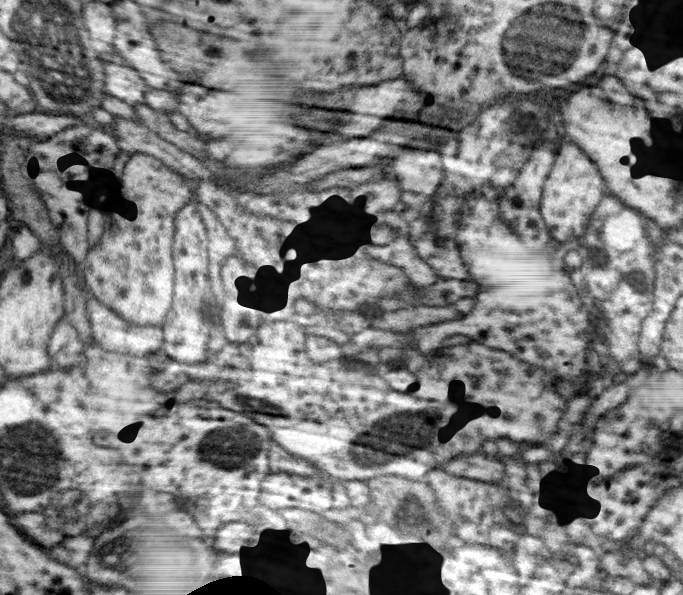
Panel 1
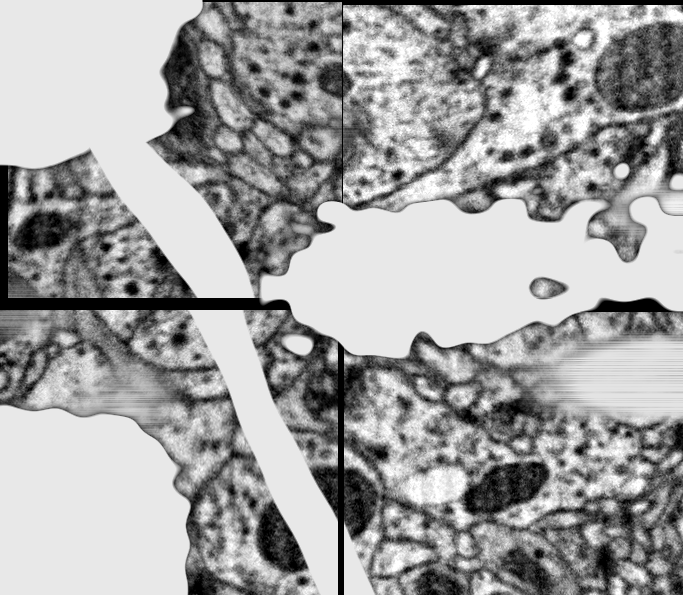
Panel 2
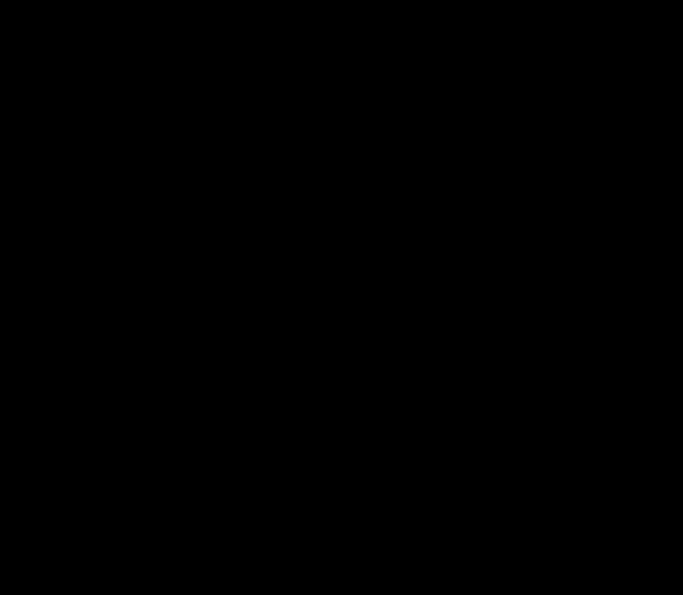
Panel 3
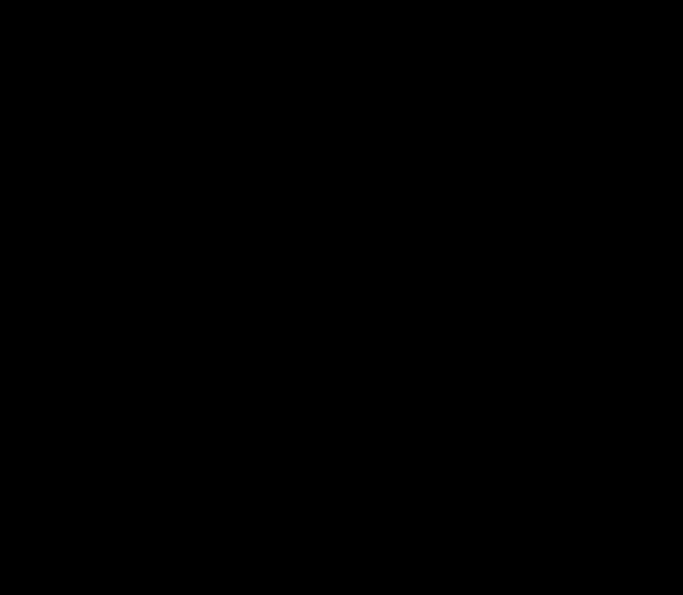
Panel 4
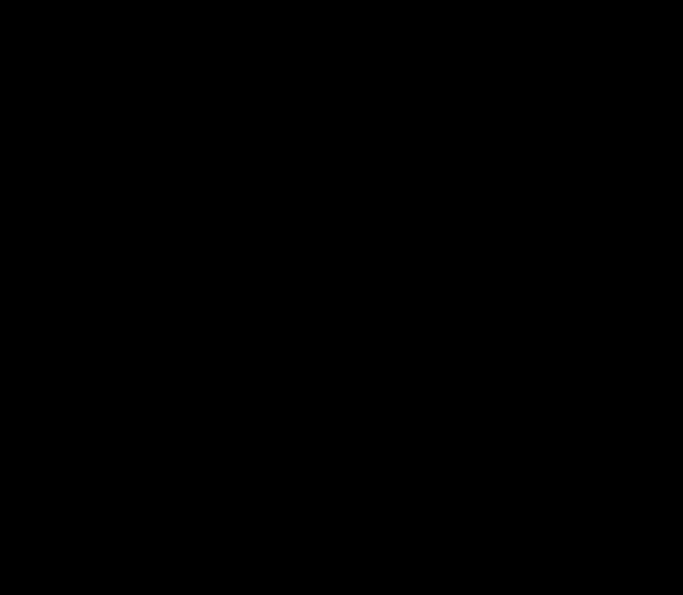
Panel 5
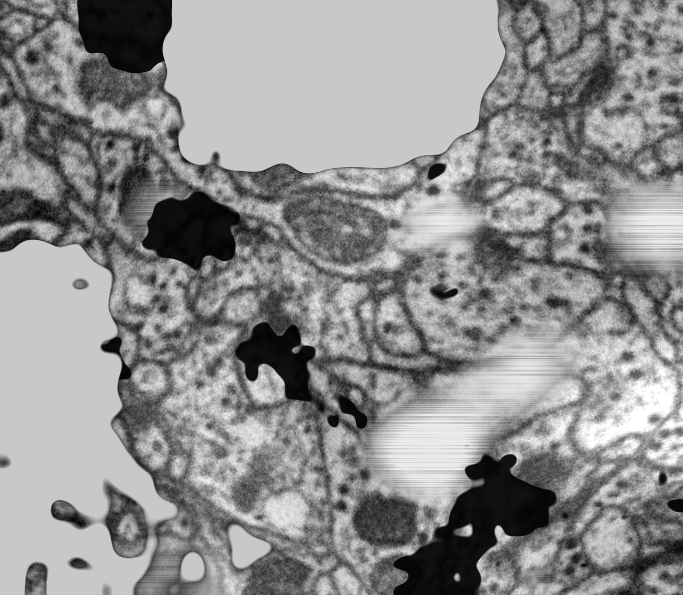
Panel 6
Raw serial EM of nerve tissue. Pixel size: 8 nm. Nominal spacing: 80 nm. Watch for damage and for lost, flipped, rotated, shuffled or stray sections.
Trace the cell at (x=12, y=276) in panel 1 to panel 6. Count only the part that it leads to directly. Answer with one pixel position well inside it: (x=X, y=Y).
(x=634, y=396)

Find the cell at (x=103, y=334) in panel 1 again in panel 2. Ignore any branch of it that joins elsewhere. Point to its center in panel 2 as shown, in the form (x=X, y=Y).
(x=217, y=383)

